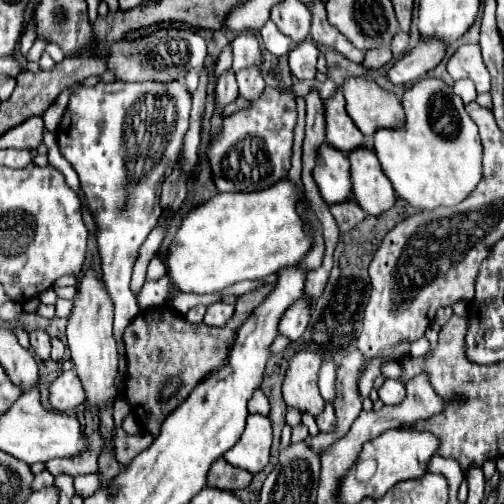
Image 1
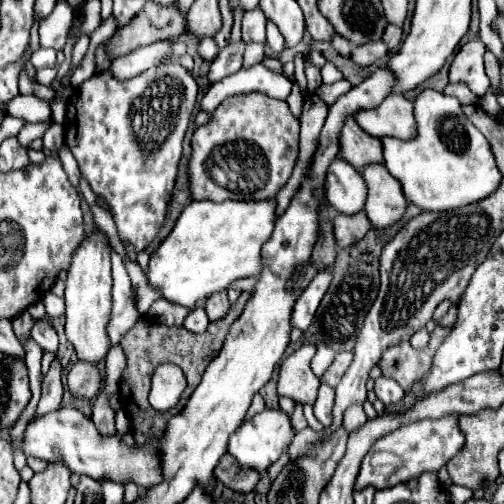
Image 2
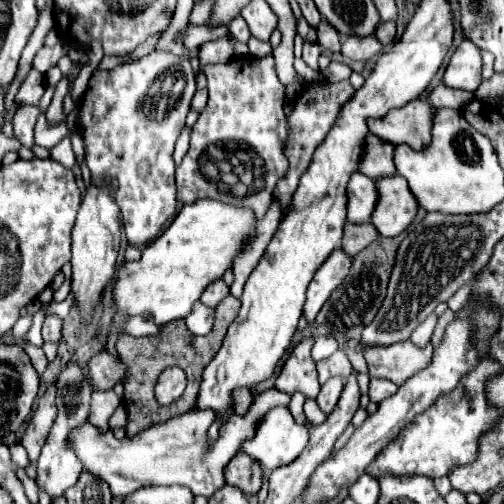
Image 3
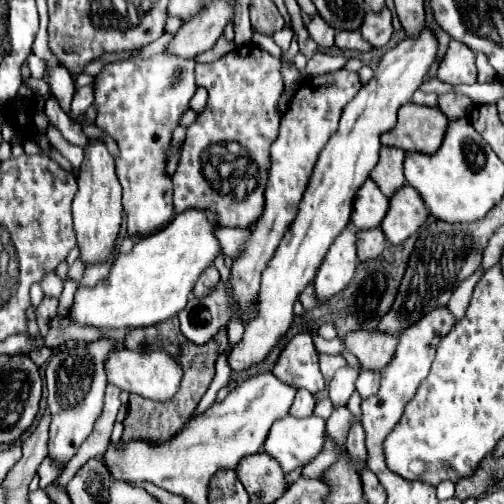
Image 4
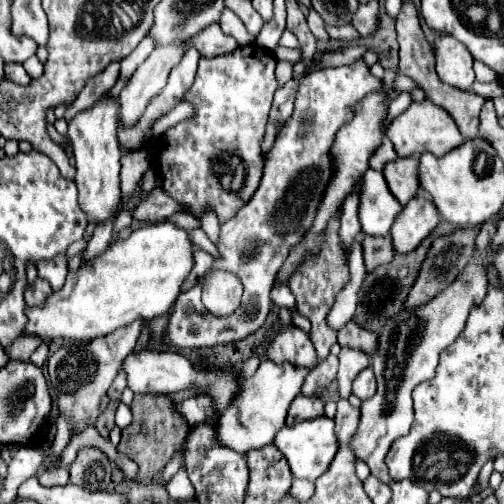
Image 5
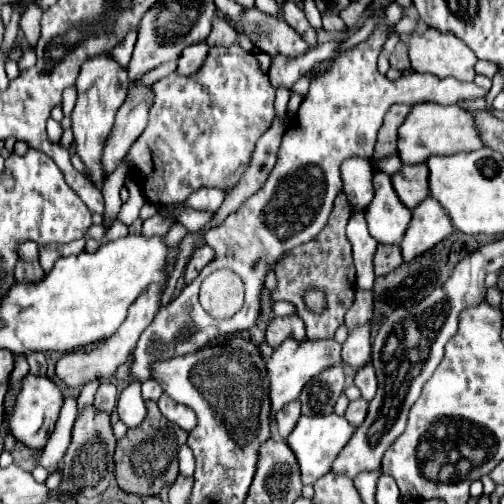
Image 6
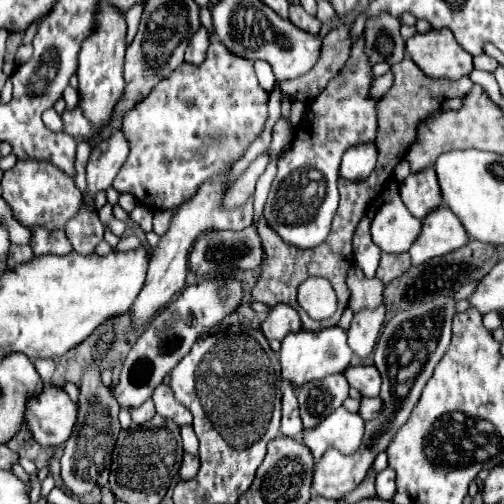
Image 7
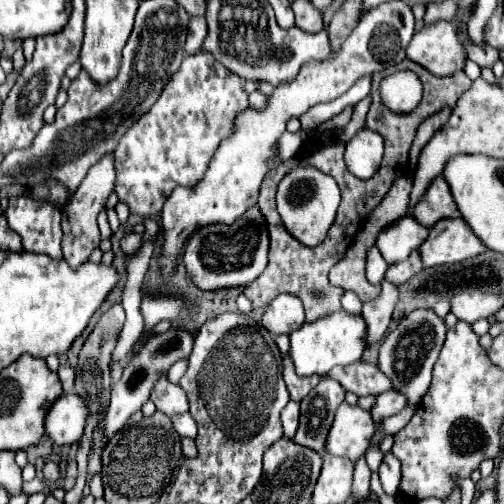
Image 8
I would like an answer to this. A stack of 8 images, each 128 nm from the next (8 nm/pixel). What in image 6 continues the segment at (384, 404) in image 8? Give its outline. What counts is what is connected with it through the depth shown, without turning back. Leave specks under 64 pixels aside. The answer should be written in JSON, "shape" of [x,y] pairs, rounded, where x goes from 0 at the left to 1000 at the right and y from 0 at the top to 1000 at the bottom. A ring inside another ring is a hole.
{"shape":[[[710,790],[706,798],[694,798],[687,825],[690,833],[698,833],[698,841],[718,841],[726,829],[726,817],[730,817],[730,794]]]}

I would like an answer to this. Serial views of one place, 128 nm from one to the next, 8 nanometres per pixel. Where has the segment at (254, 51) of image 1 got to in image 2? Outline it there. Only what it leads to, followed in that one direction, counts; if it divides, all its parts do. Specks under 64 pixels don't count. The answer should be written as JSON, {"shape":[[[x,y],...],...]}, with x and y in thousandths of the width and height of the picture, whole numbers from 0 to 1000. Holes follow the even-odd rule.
{"shape":[[[516,16],[484,24],[484,36],[480,36],[480,79],[488,87],[524,83],[528,79],[528,44],[532,44],[532,36],[524,32],[524,24]]]}

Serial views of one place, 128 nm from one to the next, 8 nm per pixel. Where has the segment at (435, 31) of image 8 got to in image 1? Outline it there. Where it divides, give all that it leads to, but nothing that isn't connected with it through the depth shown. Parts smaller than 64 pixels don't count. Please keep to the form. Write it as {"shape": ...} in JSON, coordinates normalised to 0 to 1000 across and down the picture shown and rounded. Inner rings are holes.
{"shape":[[[948,87],[913,91],[889,119],[889,147],[897,151],[897,159],[933,155],[944,167],[948,187],[972,183],[972,147],[956,123]]]}

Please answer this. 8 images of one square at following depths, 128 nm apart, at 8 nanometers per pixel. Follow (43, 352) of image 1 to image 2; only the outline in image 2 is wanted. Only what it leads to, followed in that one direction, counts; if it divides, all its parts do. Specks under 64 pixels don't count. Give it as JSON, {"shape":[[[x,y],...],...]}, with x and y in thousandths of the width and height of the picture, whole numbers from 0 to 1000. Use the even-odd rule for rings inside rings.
{"shape":[[[83,631],[83,635],[67,639],[60,667],[83,687],[83,694],[95,694],[95,698],[111,698],[115,694],[115,663],[111,663],[107,647],[99,643],[99,635]]]}

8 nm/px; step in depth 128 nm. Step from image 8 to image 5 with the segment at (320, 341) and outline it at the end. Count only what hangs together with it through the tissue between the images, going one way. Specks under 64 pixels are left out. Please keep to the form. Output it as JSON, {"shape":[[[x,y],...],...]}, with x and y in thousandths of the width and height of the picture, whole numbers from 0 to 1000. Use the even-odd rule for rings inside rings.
{"shape":[[[532,710],[520,714],[508,742],[484,758],[484,778],[476,778],[476,786],[468,786],[468,798],[460,798],[460,810],[444,813],[433,825],[437,881],[444,881],[468,897],[492,897],[500,889],[520,889],[528,881],[540,881],[548,857],[563,845],[571,806],[595,782],[599,758],[611,738],[615,738],[615,730],[595,730],[575,718],[548,722]]]}

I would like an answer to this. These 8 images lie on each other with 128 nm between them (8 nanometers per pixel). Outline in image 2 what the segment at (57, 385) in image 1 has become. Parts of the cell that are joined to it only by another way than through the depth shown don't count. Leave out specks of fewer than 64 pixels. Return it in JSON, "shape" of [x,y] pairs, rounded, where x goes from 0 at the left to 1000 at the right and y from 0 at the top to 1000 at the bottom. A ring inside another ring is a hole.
{"shape":[[[151,718],[135,742],[135,770],[147,786],[190,790],[202,770],[202,730],[179,718]]]}

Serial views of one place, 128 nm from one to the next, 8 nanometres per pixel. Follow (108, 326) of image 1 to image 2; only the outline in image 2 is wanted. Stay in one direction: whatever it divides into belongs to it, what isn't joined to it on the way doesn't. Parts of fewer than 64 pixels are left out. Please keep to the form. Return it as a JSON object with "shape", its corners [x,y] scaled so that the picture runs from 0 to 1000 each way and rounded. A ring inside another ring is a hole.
{"shape":[[[187,452],[179,468],[167,468],[143,508],[143,524],[131,552],[131,667],[147,683],[155,710],[194,722],[218,694],[210,643],[222,611],[222,544],[218,544],[218,500],[222,488],[214,468]]]}

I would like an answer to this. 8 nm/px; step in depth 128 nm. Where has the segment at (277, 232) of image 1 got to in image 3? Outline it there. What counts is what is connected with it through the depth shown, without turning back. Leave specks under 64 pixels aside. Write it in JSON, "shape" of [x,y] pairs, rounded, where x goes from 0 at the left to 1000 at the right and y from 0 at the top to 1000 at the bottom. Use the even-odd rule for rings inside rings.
{"shape":[[[393,397],[365,405],[345,440],[298,480],[274,520],[246,520],[222,567],[226,615],[254,627],[302,631],[313,647],[369,631],[405,571],[460,532],[460,512],[504,460],[508,433],[492,413]]]}

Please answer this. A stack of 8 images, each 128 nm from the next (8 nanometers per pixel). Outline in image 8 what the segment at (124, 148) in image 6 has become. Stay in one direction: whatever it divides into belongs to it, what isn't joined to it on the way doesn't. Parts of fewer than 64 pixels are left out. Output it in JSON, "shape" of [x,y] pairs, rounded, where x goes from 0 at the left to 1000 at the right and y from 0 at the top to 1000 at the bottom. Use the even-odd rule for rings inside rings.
{"shape":[[[206,310],[206,317],[198,317],[198,325],[190,325],[190,333],[179,333],[175,349],[159,365],[159,373],[151,377],[143,397],[135,397],[135,405],[123,413],[123,421],[127,421],[127,429],[123,429],[123,460],[127,460],[123,500],[127,500],[127,516],[135,520],[139,532],[151,536],[159,524],[167,524],[175,516],[183,496],[194,492],[198,456],[194,456],[190,433],[194,433],[198,417],[210,409],[210,397],[222,377],[226,377],[222,310]]]}

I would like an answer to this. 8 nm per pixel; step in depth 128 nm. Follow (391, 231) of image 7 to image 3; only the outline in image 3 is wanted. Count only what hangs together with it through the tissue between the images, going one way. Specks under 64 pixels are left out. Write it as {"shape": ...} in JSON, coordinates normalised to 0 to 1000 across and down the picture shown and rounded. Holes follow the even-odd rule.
{"shape":[[[722,345],[698,349],[690,361],[690,440],[722,444],[734,437],[750,401],[750,381],[742,357]]]}

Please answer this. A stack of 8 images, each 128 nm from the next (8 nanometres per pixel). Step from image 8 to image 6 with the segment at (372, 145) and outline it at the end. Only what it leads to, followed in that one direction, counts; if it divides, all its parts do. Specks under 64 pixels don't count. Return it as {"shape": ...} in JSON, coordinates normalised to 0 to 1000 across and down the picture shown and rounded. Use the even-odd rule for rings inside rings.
{"shape":[[[698,310],[687,313],[675,329],[679,361],[683,361],[683,381],[690,389],[690,401],[698,405],[702,421],[714,413],[726,413],[738,401],[742,373],[738,373],[738,349],[742,333],[730,313]]]}

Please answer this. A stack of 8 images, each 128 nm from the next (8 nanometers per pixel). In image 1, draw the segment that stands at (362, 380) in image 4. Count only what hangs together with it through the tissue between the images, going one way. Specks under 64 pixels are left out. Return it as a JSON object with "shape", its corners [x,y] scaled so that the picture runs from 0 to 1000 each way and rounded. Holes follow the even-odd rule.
{"shape":[[[766,750],[750,774],[750,786],[762,802],[794,802],[802,794],[802,782],[806,782],[802,762],[790,754],[778,754],[778,750]]]}

